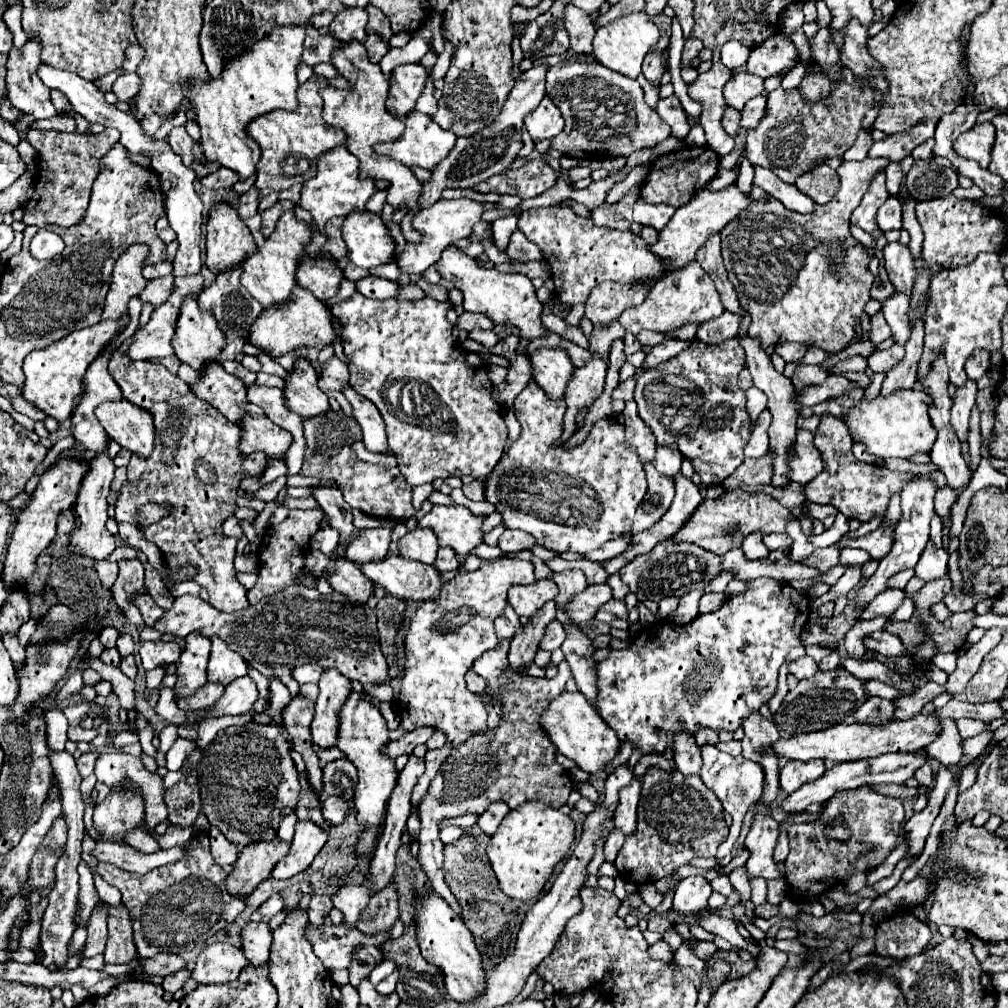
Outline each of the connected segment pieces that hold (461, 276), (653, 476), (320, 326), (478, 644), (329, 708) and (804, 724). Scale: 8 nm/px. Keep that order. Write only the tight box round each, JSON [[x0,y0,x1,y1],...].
[[436,248,550,340],[632,462,674,534],[248,286,336,358],[396,558,537,748],[310,670,352,748],[772,668,868,738]]

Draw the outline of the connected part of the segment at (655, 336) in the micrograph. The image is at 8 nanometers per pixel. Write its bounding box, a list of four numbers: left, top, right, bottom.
[638,332,664,346]

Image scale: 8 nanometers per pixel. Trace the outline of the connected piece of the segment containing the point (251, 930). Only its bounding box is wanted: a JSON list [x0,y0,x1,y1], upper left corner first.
[240,922,272,966]

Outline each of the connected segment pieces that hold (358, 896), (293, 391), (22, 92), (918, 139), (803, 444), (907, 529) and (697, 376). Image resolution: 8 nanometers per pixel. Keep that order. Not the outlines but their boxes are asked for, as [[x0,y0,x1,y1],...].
[[332,884,370,926],[284,356,330,418],[6,40,56,118],[868,118,936,160],[788,430,822,484],[856,476,936,604],[634,338,750,487]]

